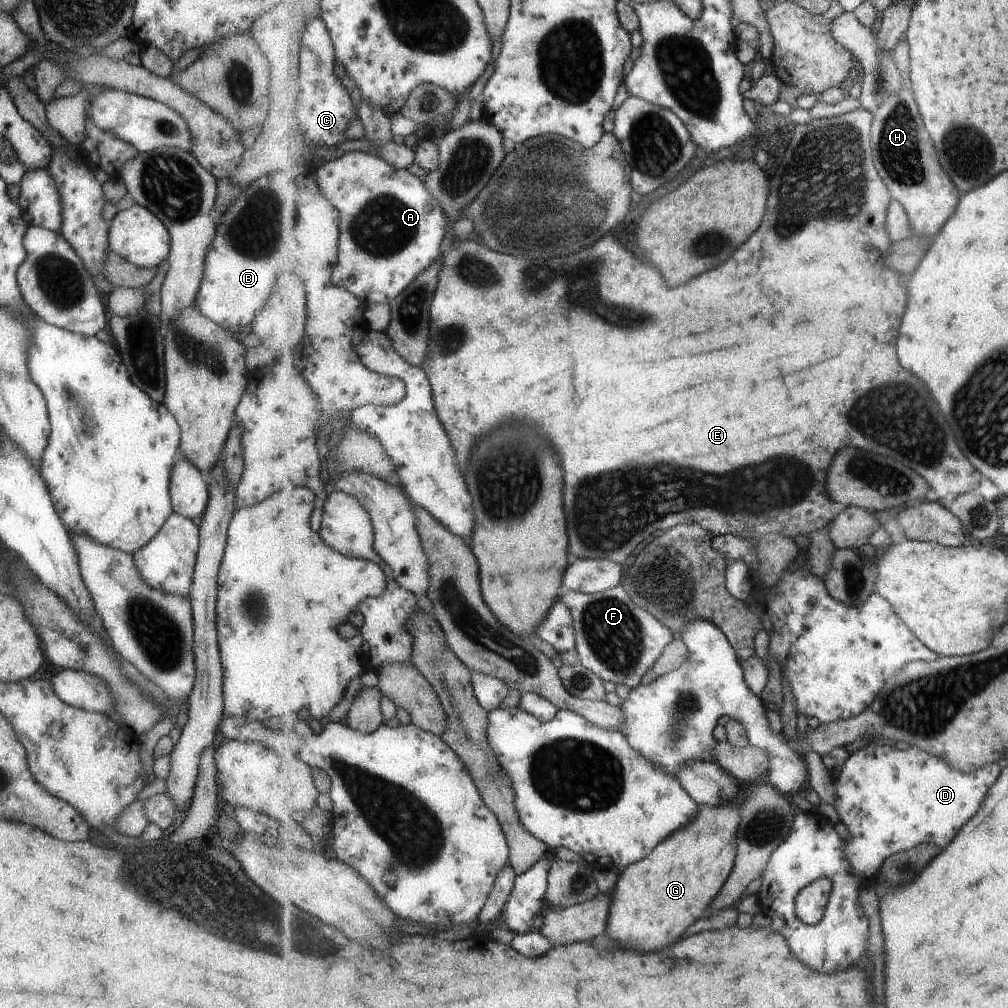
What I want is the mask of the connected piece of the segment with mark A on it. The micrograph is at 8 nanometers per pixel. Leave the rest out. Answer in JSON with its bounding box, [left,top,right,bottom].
[316,151,450,305]

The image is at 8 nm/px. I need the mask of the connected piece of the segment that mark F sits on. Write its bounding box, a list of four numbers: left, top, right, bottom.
[560,585,678,689]

